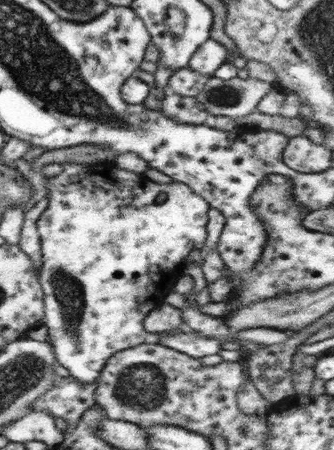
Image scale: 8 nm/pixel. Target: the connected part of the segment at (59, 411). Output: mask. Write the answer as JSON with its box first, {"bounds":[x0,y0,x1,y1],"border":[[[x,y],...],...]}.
{"bounds":[31,377,96,433],"border":[[[59,377],[57,383],[52,383],[51,389],[31,403],[31,411],[43,412],[43,410],[47,410],[53,416],[65,419],[67,427],[63,430],[69,433],[77,425],[81,415],[96,404],[95,388],[96,383],[81,385],[74,379]]]}

